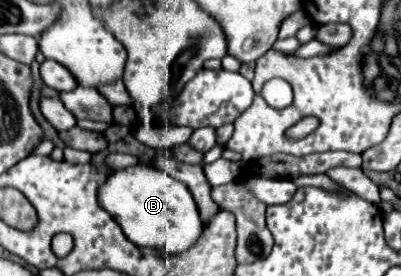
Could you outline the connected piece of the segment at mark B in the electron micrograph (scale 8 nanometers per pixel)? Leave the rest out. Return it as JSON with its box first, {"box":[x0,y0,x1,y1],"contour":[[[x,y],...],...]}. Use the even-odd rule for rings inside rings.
{"box":[98,163,202,255],"contour":[[[138,163],[110,173],[100,185],[98,197],[100,207],[112,215],[124,235],[138,247],[158,247],[176,255],[190,249],[202,233],[202,221],[188,187],[156,167]]]}

